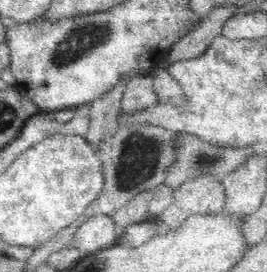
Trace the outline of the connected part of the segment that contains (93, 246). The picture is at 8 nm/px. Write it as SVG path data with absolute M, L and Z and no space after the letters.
M110 216L104 218L92 218L84 222L78 232L74 242L69 242L74 248L80 248L84 254L94 254L104 248L110 248L116 244L116 234L114 234L114 219Z

